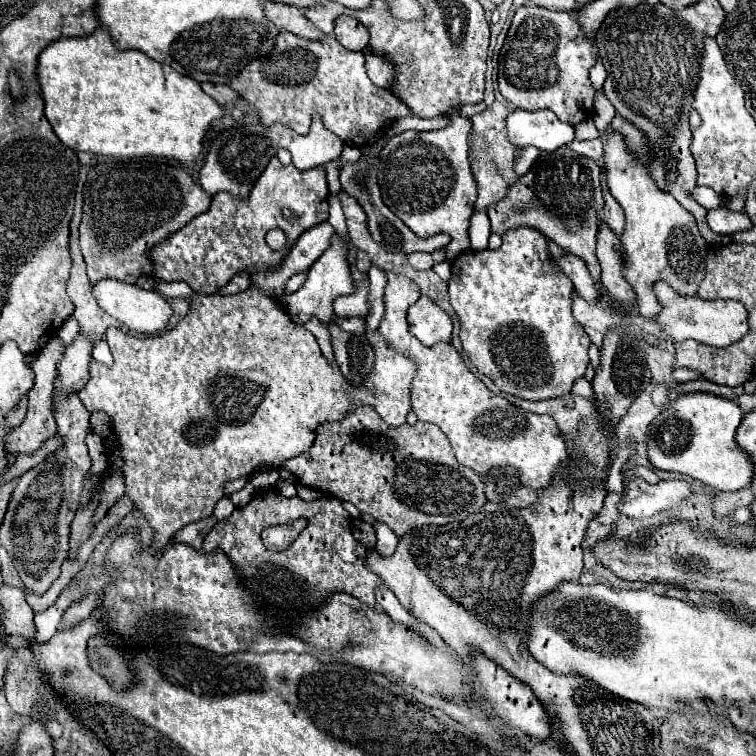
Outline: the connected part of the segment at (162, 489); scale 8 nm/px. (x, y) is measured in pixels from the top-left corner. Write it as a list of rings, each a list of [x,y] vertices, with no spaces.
[[[251,287],[249,291],[243,291],[243,293],[235,293],[235,295],[193,295],[191,299],[191,307],[189,307],[189,313],[185,315],[185,319],[181,319],[181,323],[171,329],[171,331],[165,331],[161,335],[155,335],[155,337],[133,337],[129,333],[123,333],[121,329],[117,327],[109,327],[107,333],[105,333],[105,341],[109,343],[111,347],[111,353],[113,353],[113,367],[105,367],[103,363],[91,363],[89,365],[89,381],[87,385],[79,391],[79,399],[83,401],[85,409],[89,413],[93,411],[103,411],[109,415],[111,419],[111,445],[105,449],[105,455],[109,457],[109,467],[111,467],[111,477],[113,475],[123,475],[123,481],[125,481],[125,497],[129,497],[133,501],[133,507],[135,511],[139,511],[145,521],[149,523],[149,527],[153,529],[153,551],[163,551],[167,545],[171,545],[171,539],[173,535],[183,529],[185,525],[189,523],[195,523],[195,521],[201,521],[201,519],[207,519],[217,501],[227,497],[225,495],[225,483],[227,481],[233,481],[233,479],[239,479],[239,477],[249,477],[253,471],[261,469],[261,467],[279,467],[281,463],[279,461],[287,461],[287,459],[293,459],[297,457],[299,453],[307,451],[311,445],[313,445],[313,439],[315,439],[315,427],[323,421],[339,421],[343,419],[349,411],[351,411],[351,405],[357,405],[357,403],[365,403],[365,405],[371,405],[387,425],[401,425],[405,423],[405,415],[407,411],[411,409],[409,405],[409,389],[411,389],[411,381],[413,377],[417,375],[417,365],[413,365],[413,361],[409,361],[409,357],[405,357],[405,353],[401,351],[395,351],[387,345],[385,337],[381,337],[381,333],[375,330],[366,330],[366,337],[373,349],[375,349],[375,367],[373,367],[373,373],[369,375],[367,379],[367,385],[361,385],[361,387],[353,387],[349,385],[341,373],[339,373],[339,367],[331,367],[327,363],[327,359],[323,357],[319,345],[317,345],[317,339],[303,327],[295,325],[289,315],[285,313],[285,309],[281,309],[279,301],[273,299],[273,297],[265,297],[263,293],[257,291],[257,287]]]

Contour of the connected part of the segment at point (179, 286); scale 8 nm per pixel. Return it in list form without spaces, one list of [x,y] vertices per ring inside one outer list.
[[[154,277],[156,281],[156,290],[169,298],[184,298],[189,300],[193,295],[192,289],[185,282],[165,282]]]

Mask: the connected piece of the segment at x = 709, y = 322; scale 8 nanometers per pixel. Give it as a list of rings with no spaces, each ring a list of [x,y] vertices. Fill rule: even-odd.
[[[665,281],[655,283],[653,289],[661,303],[661,311],[655,317],[655,321],[659,323],[663,333],[669,339],[673,339],[673,343],[693,339],[711,347],[729,347],[747,333],[747,311],[739,301],[729,301],[729,299],[705,301],[701,297],[685,297],[685,295],[675,293],[671,285]]]

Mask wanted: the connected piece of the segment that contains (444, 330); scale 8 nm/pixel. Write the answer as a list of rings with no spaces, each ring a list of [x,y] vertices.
[[[421,295],[419,301],[409,307],[407,323],[411,335],[415,335],[427,347],[439,341],[449,343],[451,339],[451,331],[453,331],[451,317],[435,303],[431,303],[431,299],[425,295]]]

